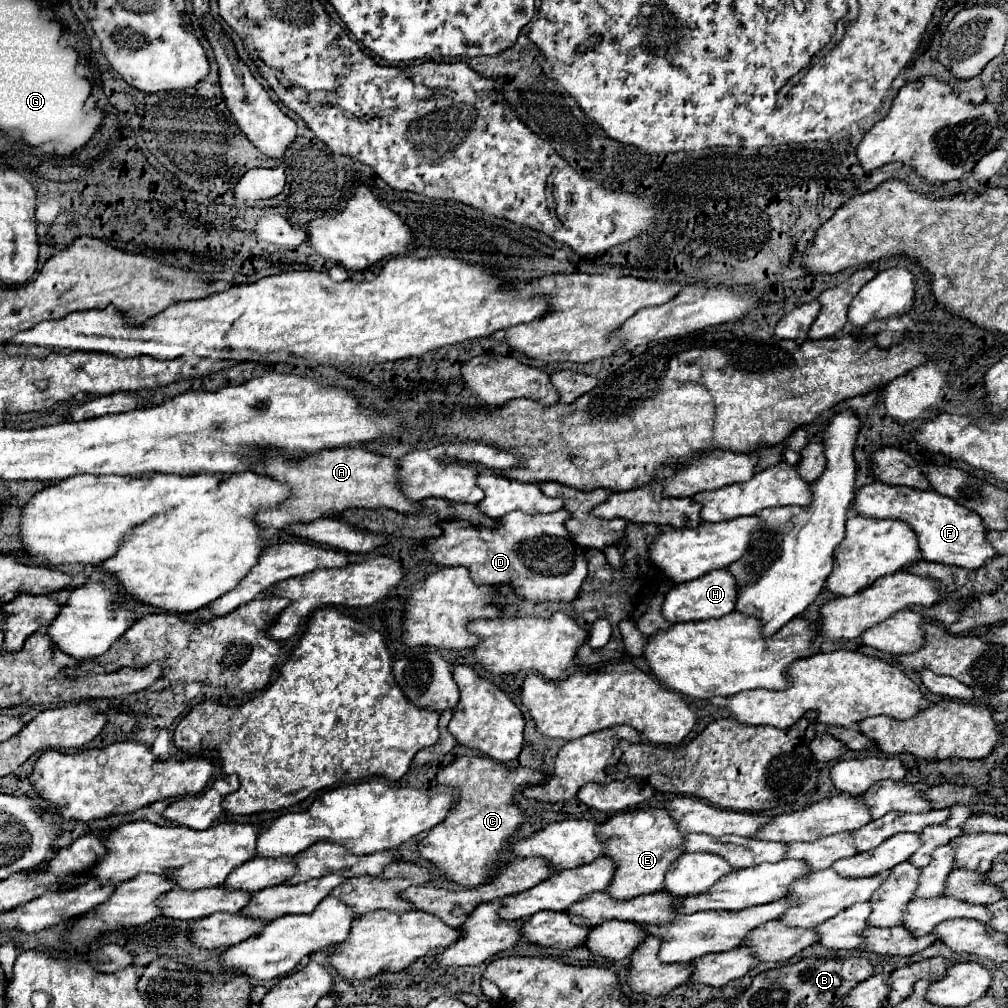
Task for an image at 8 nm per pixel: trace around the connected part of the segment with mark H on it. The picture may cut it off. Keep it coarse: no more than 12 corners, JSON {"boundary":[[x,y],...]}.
{"boundary":[[728,570],[676,584],[662,616],[676,622],[736,610],[738,582]]}

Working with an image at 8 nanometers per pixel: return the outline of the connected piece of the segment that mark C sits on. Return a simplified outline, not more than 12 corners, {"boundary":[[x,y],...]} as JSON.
{"boundary":[[460,756],[434,782],[458,788],[418,850],[456,884],[484,884],[526,822],[524,766]]}

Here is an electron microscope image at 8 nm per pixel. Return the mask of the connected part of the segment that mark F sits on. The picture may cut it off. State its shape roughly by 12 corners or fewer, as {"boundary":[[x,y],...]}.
{"boundary":[[874,482],[854,508],[898,518],[924,560],[976,570],[998,554],[982,518],[934,490]]}

